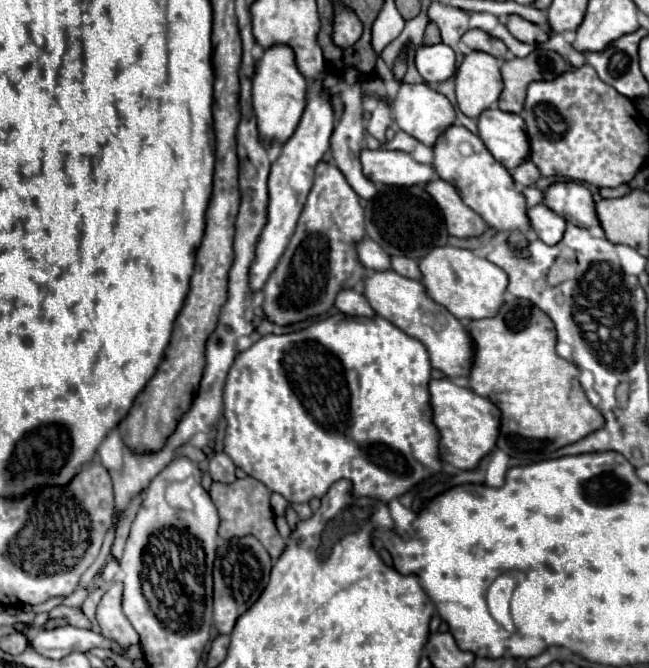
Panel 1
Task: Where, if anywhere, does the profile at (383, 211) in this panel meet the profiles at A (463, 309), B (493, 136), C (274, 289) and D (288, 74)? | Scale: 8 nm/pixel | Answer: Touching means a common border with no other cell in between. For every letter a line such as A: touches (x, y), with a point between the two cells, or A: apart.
A: touches (431, 250)
B: apart
C: touches (364, 220)
D: apart

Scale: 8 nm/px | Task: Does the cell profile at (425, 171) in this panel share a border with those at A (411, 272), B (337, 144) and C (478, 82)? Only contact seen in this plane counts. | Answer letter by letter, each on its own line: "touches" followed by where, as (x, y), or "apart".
A: apart
B: touches (363, 171)
C: apart

